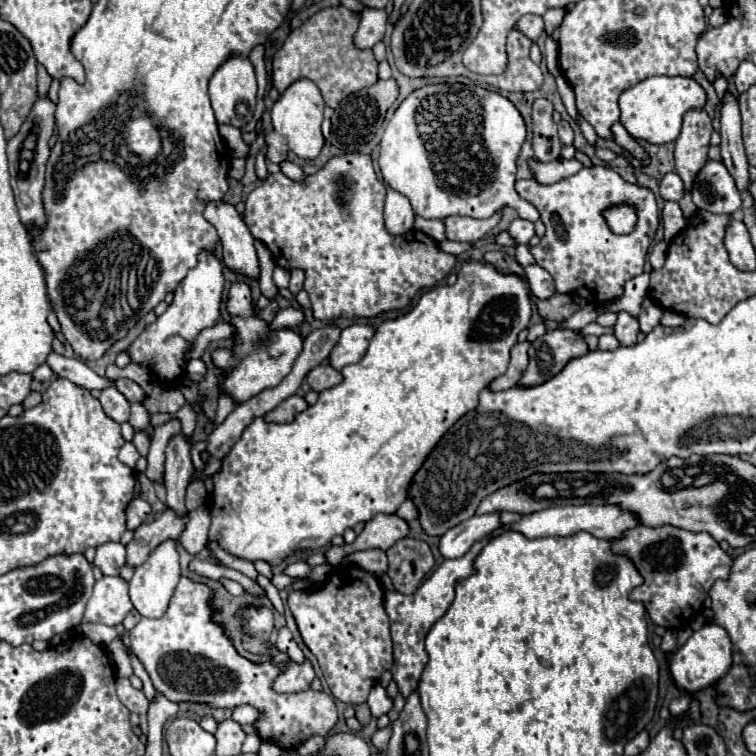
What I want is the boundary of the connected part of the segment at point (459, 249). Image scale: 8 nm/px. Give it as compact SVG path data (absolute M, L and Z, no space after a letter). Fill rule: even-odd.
M446 240L446 242L442 242L440 246L442 246L444 252L456 254L456 256L471 248L471 245L468 243L454 242L454 240Z

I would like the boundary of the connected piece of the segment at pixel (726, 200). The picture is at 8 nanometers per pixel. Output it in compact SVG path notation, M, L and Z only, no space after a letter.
M712 162L700 170L694 188L692 200L700 210L712 214L734 214L742 208L742 196L734 184L734 178L722 162Z

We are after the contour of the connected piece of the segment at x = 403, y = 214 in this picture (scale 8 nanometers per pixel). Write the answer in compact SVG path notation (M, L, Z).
M388 188L388 194L386 194L386 206L384 206L384 222L386 222L386 228L390 234L406 234L414 228L414 210L410 206L410 200Z

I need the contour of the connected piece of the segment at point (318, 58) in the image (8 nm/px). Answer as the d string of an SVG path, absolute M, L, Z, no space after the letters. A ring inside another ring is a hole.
M324 8L296 30L292 30L282 44L282 48L274 54L272 60L272 84L282 94L292 82L300 78L312 80L326 102L326 106L336 108L346 96L372 86L378 76L378 62L372 56L372 50L360 50L354 46L352 36L358 30L358 16L354 16L348 8Z

